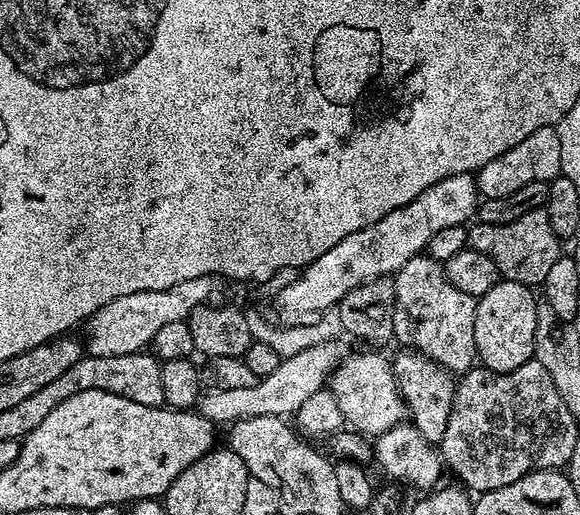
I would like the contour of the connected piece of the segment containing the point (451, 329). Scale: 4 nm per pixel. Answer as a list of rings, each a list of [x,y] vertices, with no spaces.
[[[427,254],[414,255],[396,271],[394,342],[400,348],[416,351],[452,373],[470,371],[477,363],[477,337],[473,337],[475,304],[469,293],[461,293],[443,272],[443,264]]]

